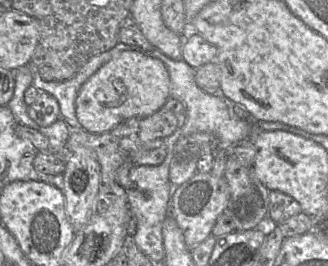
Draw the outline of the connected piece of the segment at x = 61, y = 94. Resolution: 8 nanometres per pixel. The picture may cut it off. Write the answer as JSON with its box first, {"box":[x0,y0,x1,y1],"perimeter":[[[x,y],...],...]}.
{"box":[32,44,125,129],"perimeter":[[[119,44],[115,49],[111,51],[92,57],[81,69],[77,71],[77,73],[73,77],[65,81],[50,81],[50,82],[45,81],[42,79],[39,72],[37,71],[36,73],[33,74],[32,86],[54,97],[59,104],[61,118],[64,119],[66,124],[71,129],[80,129],[82,127],[79,124],[79,121],[76,116],[76,111],[75,111],[75,101],[76,101],[78,91],[80,87],[82,86],[82,84],[89,77],[91,77],[103,64],[105,64],[107,61],[115,57],[120,52],[120,46],[125,46],[125,45]]]}

